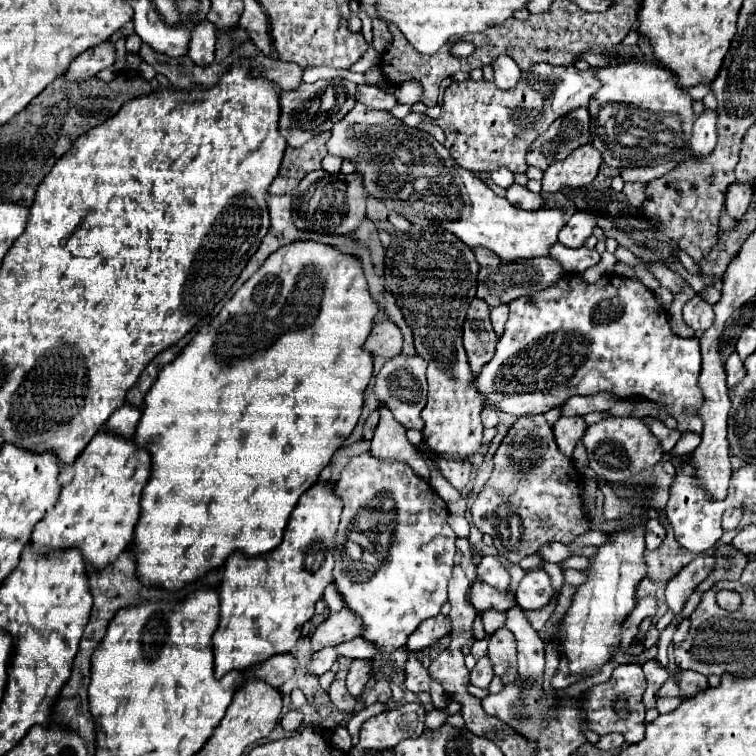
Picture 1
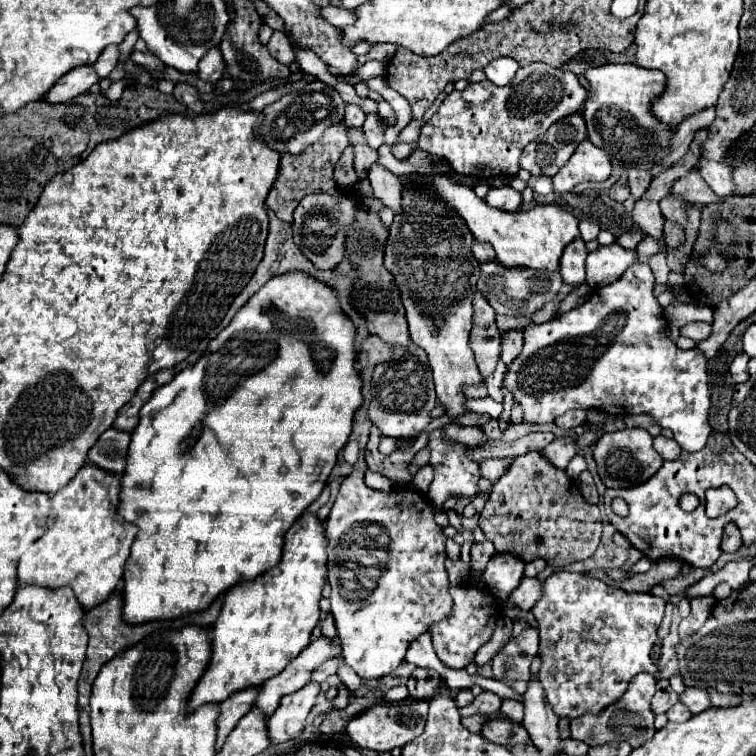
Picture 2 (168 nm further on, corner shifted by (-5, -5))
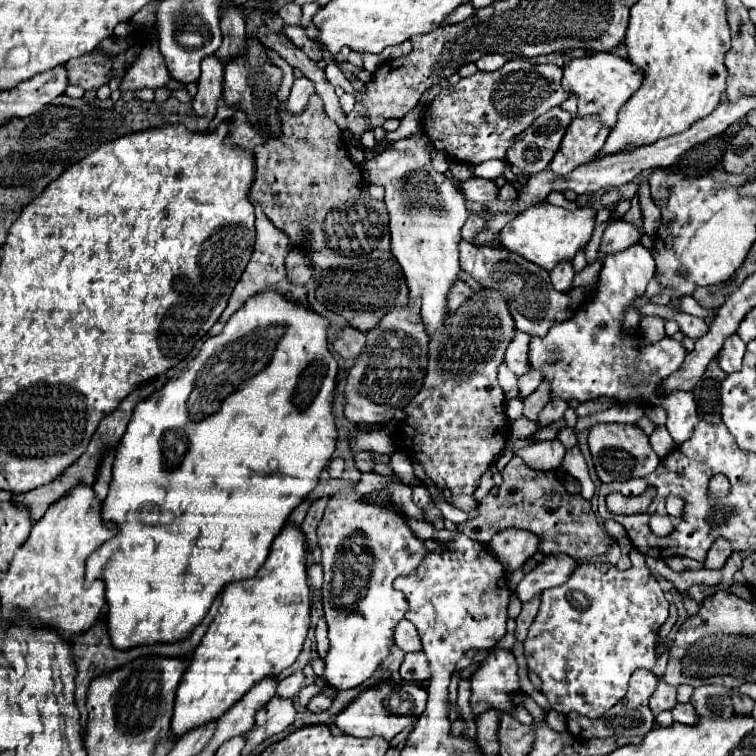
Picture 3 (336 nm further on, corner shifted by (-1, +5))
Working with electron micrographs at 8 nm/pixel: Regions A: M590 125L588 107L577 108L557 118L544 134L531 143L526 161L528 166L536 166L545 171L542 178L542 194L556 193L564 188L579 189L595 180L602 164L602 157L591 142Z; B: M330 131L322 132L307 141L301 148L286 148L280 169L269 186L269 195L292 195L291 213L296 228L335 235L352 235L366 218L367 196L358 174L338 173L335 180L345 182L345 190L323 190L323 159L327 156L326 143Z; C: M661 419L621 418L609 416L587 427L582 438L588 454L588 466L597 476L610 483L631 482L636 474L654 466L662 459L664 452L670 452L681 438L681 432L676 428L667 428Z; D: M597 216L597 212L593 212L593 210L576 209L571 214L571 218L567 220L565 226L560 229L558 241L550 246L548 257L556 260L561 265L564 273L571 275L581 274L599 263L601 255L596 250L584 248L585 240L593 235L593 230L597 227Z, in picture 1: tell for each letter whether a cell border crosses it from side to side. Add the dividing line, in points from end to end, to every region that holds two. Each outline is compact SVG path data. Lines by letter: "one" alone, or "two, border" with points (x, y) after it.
A: two, border (590, 142), (576, 147), (562, 159), (553, 161), (544, 170)
B: two, border (320, 170), (311, 171), (290, 193)
C: two, border (645, 420), (648, 429), (663, 452)
D: two, border (557, 241), (569, 247), (583, 247)

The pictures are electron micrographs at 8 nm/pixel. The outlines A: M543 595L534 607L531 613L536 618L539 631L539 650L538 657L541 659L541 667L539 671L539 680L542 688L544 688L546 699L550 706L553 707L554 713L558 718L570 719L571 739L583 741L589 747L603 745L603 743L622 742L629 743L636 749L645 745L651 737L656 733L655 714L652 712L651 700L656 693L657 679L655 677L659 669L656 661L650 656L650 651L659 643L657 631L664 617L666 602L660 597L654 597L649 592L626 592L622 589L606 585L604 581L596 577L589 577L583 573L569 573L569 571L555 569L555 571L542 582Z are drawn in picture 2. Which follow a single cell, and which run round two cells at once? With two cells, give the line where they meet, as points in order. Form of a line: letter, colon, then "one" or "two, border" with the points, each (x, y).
A: two, border (654, 675), (639, 672), (616, 701), (596, 714), (587, 712), (570, 720)

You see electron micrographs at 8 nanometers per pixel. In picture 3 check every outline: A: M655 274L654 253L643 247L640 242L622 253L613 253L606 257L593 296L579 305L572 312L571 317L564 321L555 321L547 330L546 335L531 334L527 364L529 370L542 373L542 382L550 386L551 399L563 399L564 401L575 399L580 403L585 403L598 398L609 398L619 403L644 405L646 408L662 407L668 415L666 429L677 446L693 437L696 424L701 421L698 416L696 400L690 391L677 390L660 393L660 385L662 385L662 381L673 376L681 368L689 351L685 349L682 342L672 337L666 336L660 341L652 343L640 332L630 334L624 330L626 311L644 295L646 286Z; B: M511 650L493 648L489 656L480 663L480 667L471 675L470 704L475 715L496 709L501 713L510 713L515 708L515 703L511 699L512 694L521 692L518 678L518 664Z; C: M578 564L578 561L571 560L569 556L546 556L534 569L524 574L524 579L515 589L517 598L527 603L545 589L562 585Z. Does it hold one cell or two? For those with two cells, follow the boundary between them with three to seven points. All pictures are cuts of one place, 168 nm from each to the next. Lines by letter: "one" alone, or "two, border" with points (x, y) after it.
A: one
B: one
C: one

